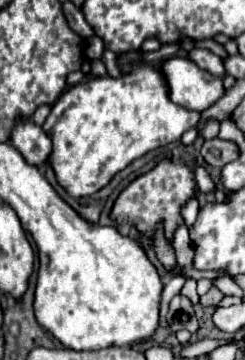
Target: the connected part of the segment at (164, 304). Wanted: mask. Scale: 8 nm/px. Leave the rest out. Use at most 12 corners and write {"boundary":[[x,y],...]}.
{"boundary":[[177,274],[166,284],[161,294],[160,326],[168,328],[166,314],[170,300],[185,284]]}

